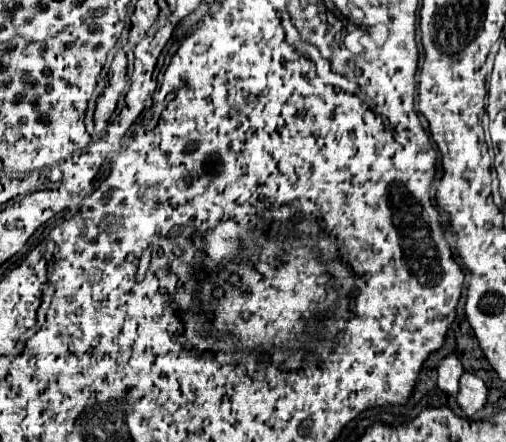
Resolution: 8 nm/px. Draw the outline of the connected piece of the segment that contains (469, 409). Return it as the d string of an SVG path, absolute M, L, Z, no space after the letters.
M463 372L457 392L457 404L463 408L463 412L471 418L477 410L485 406L485 400L487 400L487 386L483 384L483 380L471 372Z

